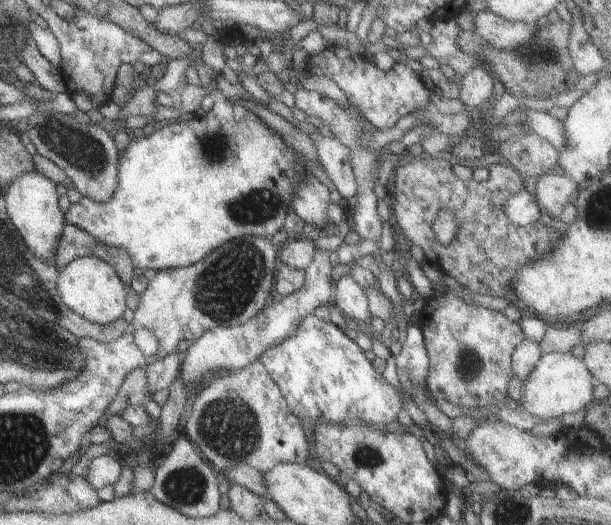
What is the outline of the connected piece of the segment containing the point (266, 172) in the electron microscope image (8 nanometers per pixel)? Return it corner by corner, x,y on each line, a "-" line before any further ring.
226,100
224,102
214,102
213,106
206,112
199,112
197,115
191,115
179,120
164,122
156,127
150,136
140,136
130,140
130,144
120,152
118,156
117,167
117,186
112,196
106,201
94,201
87,197
82,197
76,204
72,204
63,214
63,220
68,225
86,232
92,236
98,243
121,249
128,254
134,269
140,269
142,272
146,269
162,271
168,268
188,267
195,264
216,248
224,245
232,239
238,239
247,235
256,237
272,237
276,232
283,228
283,221
287,216
287,211
291,208
291,193
295,191
295,181
299,179
301,173
307,173
303,162
271,129
267,128
259,117
252,112
244,109
238,103
232,103

